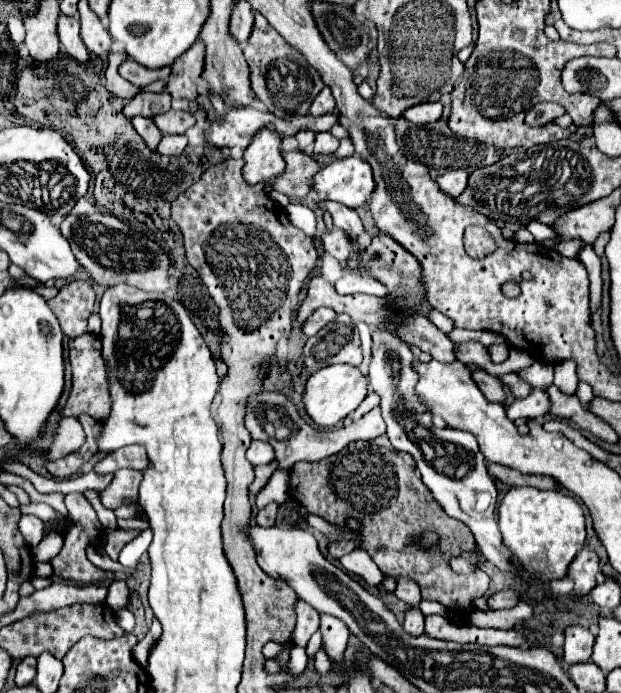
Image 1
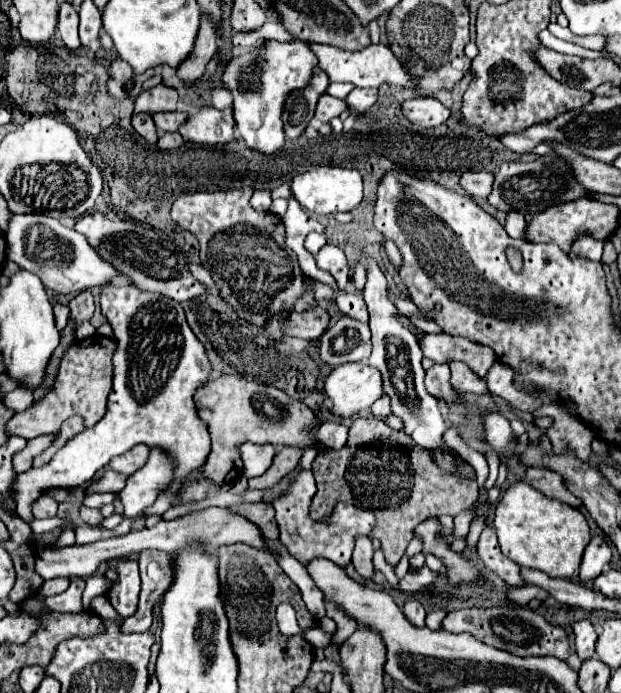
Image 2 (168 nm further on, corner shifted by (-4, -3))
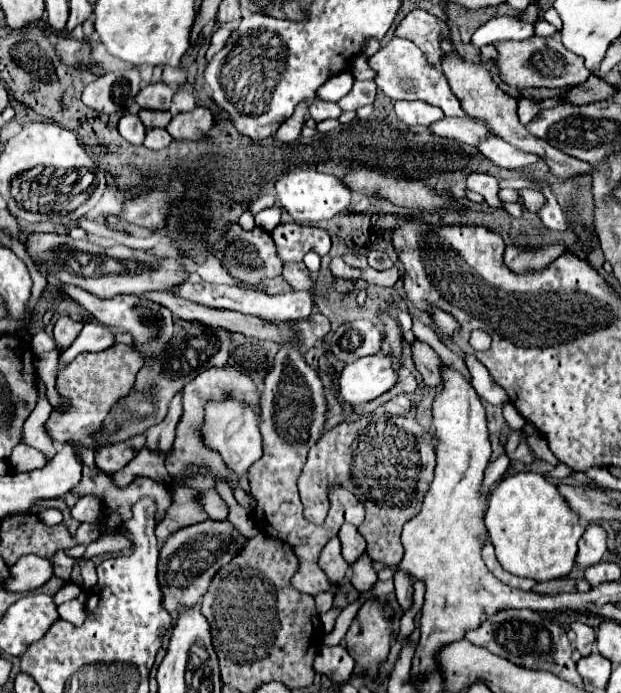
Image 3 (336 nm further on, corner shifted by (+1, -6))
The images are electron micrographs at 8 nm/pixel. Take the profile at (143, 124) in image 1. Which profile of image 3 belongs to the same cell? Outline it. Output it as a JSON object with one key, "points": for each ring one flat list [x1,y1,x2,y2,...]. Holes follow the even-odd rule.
{"points":[[124,114,118,122,118,132,134,146,140,146,146,138,146,128,136,114]]}

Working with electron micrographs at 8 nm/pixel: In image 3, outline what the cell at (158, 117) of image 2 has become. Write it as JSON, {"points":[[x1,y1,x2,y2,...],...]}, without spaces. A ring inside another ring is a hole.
{"points":[[140,110,138,116,148,130,150,128,166,128,168,120,172,120,170,112,160,112,160,110]]}

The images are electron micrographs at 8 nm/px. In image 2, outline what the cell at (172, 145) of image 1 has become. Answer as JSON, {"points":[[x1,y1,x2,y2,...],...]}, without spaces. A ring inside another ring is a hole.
{"points":[[159,133,159,141,157,141,157,147,163,149,163,151,169,151,169,149,177,149,181,147,185,141,179,133]]}

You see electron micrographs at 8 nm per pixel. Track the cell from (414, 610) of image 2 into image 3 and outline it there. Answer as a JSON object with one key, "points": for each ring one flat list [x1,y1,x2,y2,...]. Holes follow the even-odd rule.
{"points":[[396,570,394,574,394,586,396,586,396,598,398,604,404,612,408,612,412,608,412,582,408,580,408,572,406,570]]}

